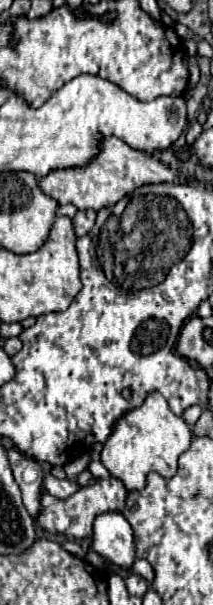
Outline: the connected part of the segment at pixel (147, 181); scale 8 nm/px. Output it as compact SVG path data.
M108 137L100 145L100 155L92 159L82 169L58 169L52 171L48 177L40 181L40 187L46 195L56 199L60 205L72 203L76 209L94 209L100 211L102 207L116 205L122 197L138 189L140 185L154 185L154 183L184 183L186 179L180 177L170 165L162 163L157 157L147 152L136 151L128 147L118 137Z

